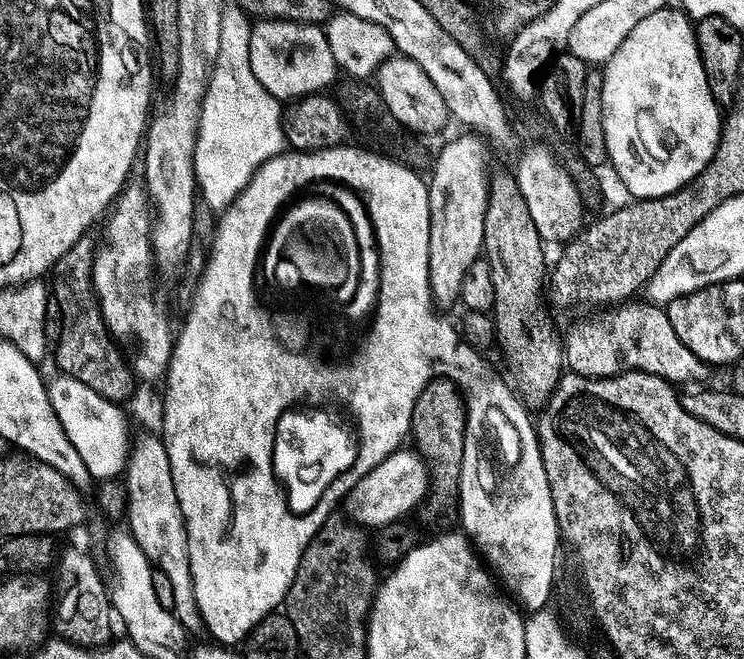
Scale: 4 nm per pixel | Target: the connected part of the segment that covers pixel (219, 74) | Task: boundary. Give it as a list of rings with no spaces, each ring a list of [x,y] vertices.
[[[228,10],[224,13],[220,49],[216,63],[212,66],[212,73],[208,77],[204,104],[201,106],[200,137],[196,143],[197,187],[203,203],[214,212],[228,210],[247,189],[256,172],[268,160],[283,153],[286,148],[281,101],[275,100],[266,90],[266,86],[262,86],[262,82],[254,78],[254,70],[250,66],[250,38],[253,21],[243,11],[235,11]]]

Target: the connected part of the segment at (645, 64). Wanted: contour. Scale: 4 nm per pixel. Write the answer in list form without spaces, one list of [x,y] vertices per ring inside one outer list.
[[[669,6],[662,10],[658,10],[654,14],[650,14],[650,18],[646,18],[646,22],[638,22],[638,26],[634,26],[634,30],[626,38],[626,42],[622,42],[618,54],[614,54],[614,58],[608,61],[606,67],[603,69],[603,74],[602,126],[604,126],[606,130],[608,164],[610,165],[610,168],[613,168],[613,170],[616,171],[617,178],[628,187],[629,194],[636,196],[632,198],[635,198],[637,201],[666,198],[668,195],[672,195],[676,191],[682,190],[682,188],[686,187],[692,179],[698,178],[698,176],[706,170],[706,166],[710,166],[710,162],[718,150],[720,131],[724,129],[722,108],[721,105],[716,103],[714,94],[710,90],[706,66],[702,62],[702,54],[698,50],[696,24],[693,23],[683,10],[677,10],[675,7]]]

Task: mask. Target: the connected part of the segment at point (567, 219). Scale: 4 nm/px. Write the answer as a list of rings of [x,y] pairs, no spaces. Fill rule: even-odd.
[[[536,142],[533,148],[524,152],[520,165],[514,168],[514,175],[519,182],[519,190],[530,209],[530,216],[538,230],[540,239],[547,245],[560,244],[566,246],[577,239],[583,231],[582,204],[584,197],[573,182],[571,171],[560,165],[560,160],[544,145],[544,142]]]

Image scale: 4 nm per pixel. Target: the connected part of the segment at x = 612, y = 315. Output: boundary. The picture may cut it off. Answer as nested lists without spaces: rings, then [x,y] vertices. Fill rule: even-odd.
[[[622,303],[597,311],[597,316],[576,324],[566,336],[566,368],[571,375],[584,376],[587,380],[609,380],[624,372],[645,372],[667,380],[673,386],[696,384],[710,372],[709,365],[703,364],[674,334],[670,318],[663,307],[651,303]]]

